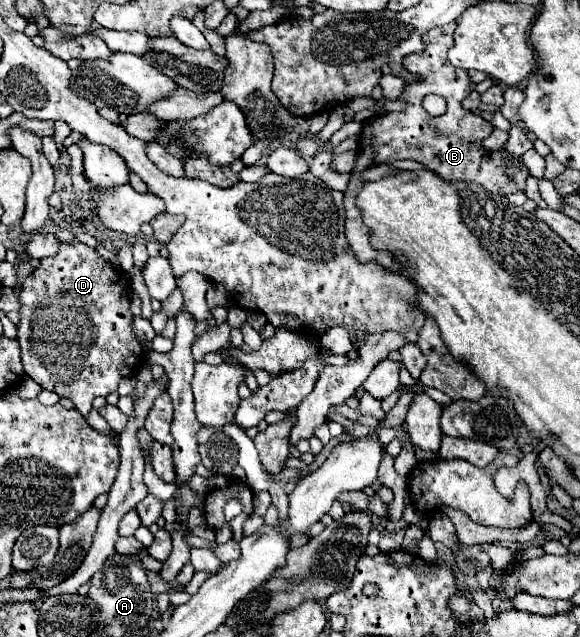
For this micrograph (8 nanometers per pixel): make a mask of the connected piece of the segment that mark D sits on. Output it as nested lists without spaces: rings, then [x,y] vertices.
[[[74,241],[74,243],[62,243],[60,245],[60,253],[56,257],[48,257],[48,259],[42,259],[40,261],[40,267],[36,267],[22,283],[22,289],[20,289],[20,303],[22,303],[22,309],[20,309],[20,325],[18,325],[18,343],[20,343],[20,349],[22,349],[22,365],[24,365],[24,371],[30,379],[34,379],[42,389],[48,389],[48,391],[56,391],[58,395],[62,397],[68,397],[70,401],[74,401],[76,409],[88,417],[90,409],[92,409],[92,401],[96,395],[108,395],[112,391],[118,389],[118,383],[122,381],[122,377],[128,377],[132,375],[136,369],[140,369],[140,363],[146,361],[146,351],[144,351],[144,343],[138,339],[138,335],[134,333],[132,329],[132,311],[130,311],[130,281],[126,279],[124,271],[122,269],[116,269],[112,267],[110,263],[106,263],[94,249],[86,247],[84,243],[80,241]]]

